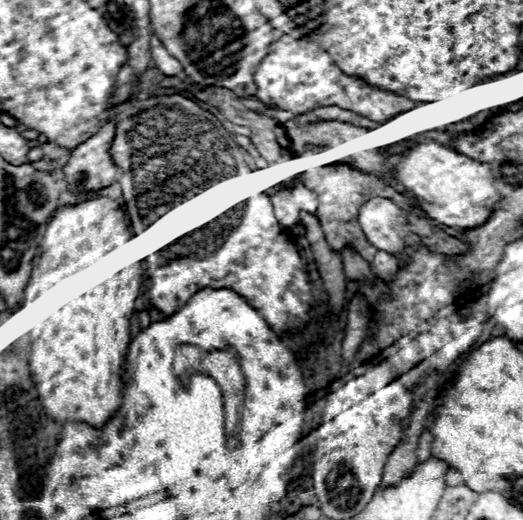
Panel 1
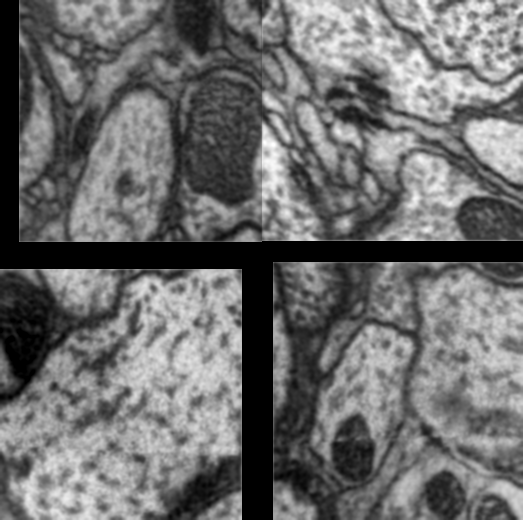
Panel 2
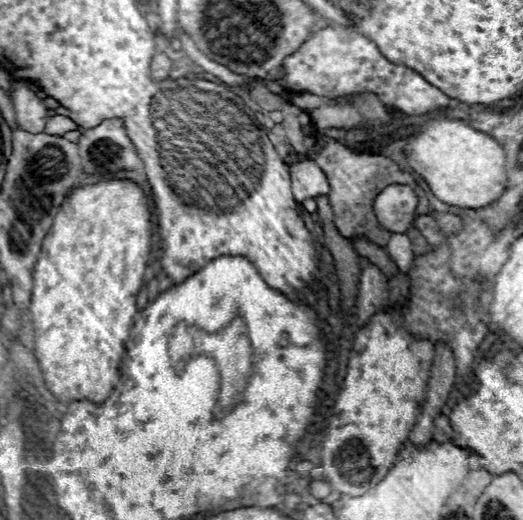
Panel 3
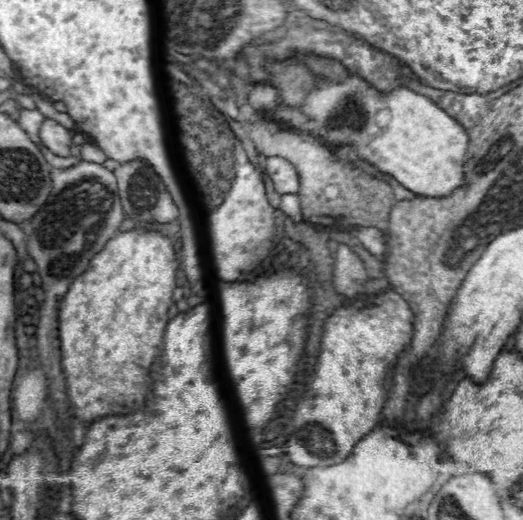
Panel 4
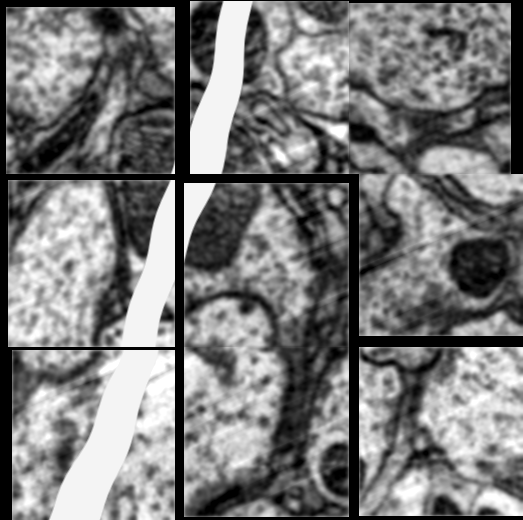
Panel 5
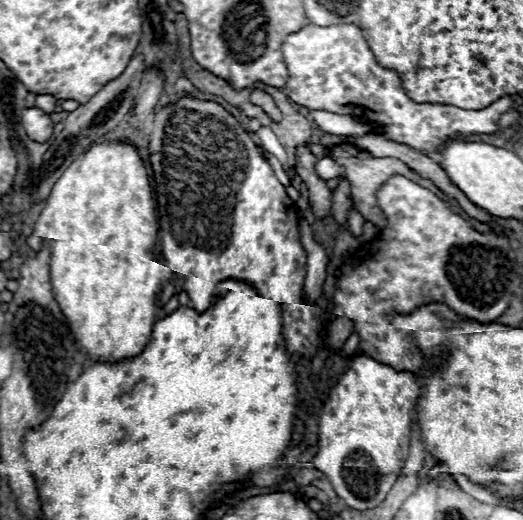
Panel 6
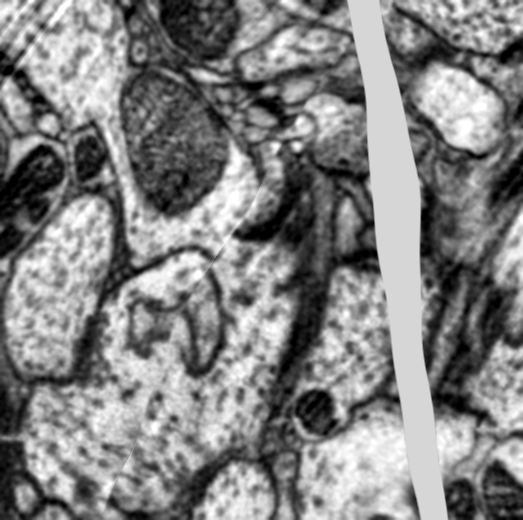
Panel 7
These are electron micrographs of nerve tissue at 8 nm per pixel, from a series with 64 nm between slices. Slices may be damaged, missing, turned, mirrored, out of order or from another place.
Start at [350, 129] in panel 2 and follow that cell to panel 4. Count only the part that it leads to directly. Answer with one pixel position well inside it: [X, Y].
[286, 179]

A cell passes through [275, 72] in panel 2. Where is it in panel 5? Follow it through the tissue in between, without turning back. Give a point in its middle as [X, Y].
[262, 111]

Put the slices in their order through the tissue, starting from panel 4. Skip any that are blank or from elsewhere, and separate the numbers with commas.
4, 7, 3, 1, 5, 6, 2

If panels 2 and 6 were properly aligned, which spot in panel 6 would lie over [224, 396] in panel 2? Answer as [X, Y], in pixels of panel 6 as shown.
[251, 416]

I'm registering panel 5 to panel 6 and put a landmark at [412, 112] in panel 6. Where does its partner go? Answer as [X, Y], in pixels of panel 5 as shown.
[390, 118]

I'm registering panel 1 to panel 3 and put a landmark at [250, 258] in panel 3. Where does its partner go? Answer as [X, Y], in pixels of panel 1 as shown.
[233, 285]

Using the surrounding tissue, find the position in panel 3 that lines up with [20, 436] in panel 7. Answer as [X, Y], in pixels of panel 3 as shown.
[56, 466]

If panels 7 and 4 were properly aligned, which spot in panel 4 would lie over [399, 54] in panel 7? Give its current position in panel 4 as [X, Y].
[369, 92]

